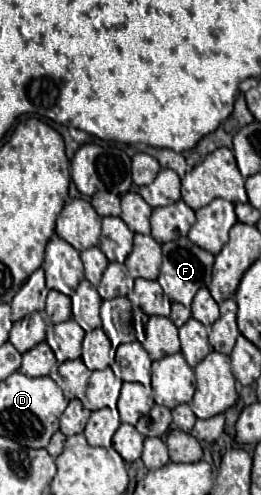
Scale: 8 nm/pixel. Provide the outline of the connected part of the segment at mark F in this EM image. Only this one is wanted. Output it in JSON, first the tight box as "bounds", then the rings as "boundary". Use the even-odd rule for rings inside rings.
{"bounds":[158,238,214,308],"boundary":[[[178,238],[174,242],[162,244],[162,254],[164,254],[164,262],[160,268],[160,276],[158,282],[164,290],[164,294],[172,300],[172,302],[180,302],[186,308],[192,304],[194,294],[200,288],[210,286],[210,274],[212,274],[212,264],[214,264],[214,256],[206,250],[202,250],[200,246],[192,244],[188,238]]]}

